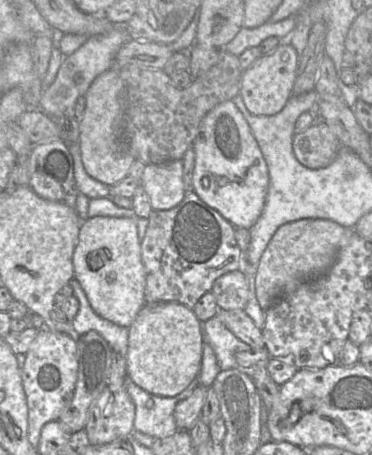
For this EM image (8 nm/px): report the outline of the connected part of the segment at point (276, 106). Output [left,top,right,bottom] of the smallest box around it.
[240,44,300,115]

